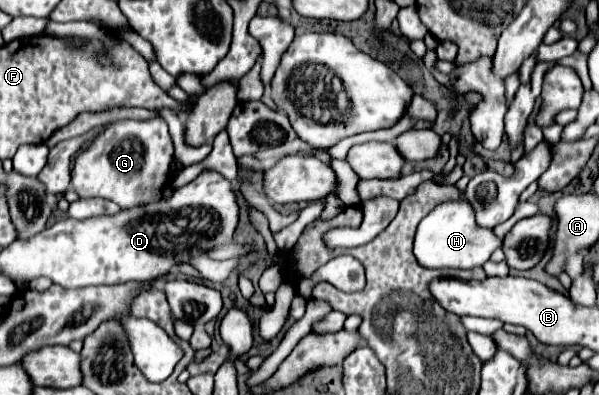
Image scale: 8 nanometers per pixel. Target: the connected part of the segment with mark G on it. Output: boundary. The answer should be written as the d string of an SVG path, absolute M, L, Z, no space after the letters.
M162 117L150 121L114 121L90 143L88 149L76 155L72 187L80 197L110 199L120 209L142 207L150 201L158 201L162 197L162 189L174 179L170 171L172 161L174 145Z

